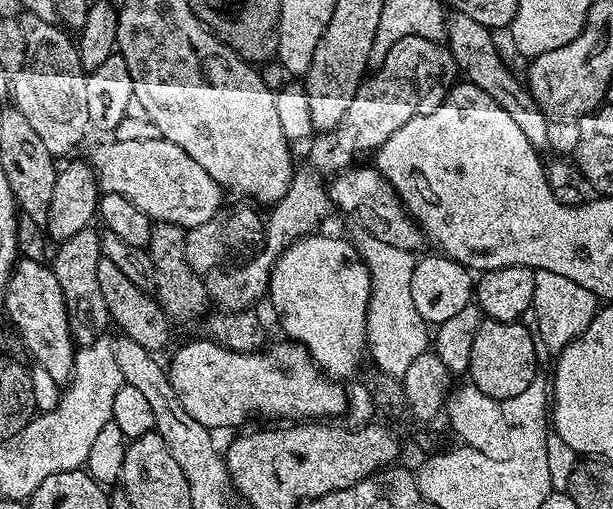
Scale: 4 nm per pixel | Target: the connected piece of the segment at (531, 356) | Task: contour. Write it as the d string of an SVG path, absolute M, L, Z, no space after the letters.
M482 320L479 331L475 331L475 343L471 347L471 363L468 380L479 391L499 402L519 395L539 376L537 369L538 342L534 334L521 321Z

